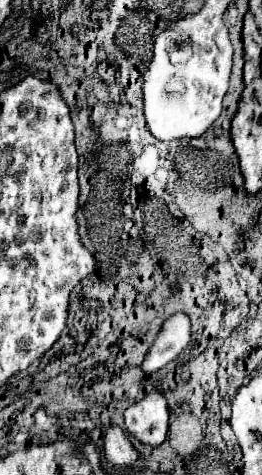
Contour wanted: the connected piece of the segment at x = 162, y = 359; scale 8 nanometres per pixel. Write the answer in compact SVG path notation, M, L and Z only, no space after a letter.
M176 313L166 323L166 329L162 331L162 335L158 335L152 347L148 349L142 361L142 371L154 373L162 369L172 359L176 359L188 343L190 343L190 321L184 313Z

